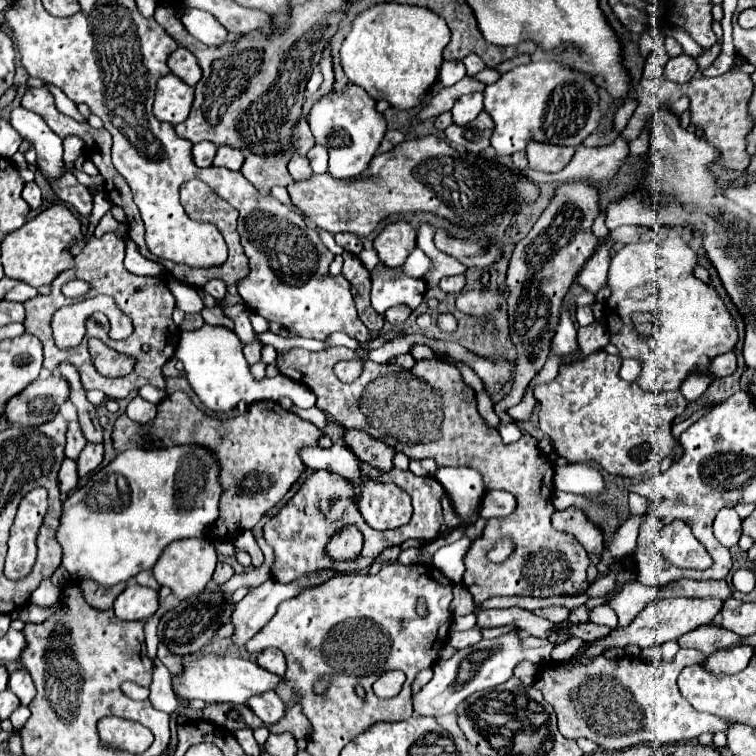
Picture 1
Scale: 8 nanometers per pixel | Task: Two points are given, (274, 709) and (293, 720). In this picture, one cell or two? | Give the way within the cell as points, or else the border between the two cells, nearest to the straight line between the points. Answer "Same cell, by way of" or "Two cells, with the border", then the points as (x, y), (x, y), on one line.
Two cells, with the border (266, 725), (271, 725), (281, 720), (281, 718), (285, 715), (285, 710), (287, 706)

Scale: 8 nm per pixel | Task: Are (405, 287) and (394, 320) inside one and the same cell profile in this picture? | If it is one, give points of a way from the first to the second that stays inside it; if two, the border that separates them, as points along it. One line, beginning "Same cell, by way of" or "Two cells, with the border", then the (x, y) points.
Two cells, with the border (384, 315), (384, 313), (389, 308), (392, 308), (396, 305), (406, 306), (406, 309), (411, 309), (412, 312)

